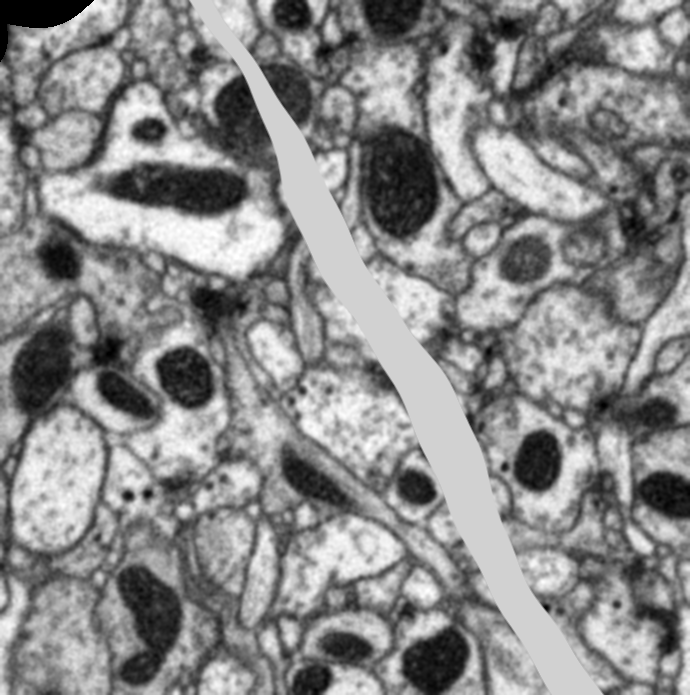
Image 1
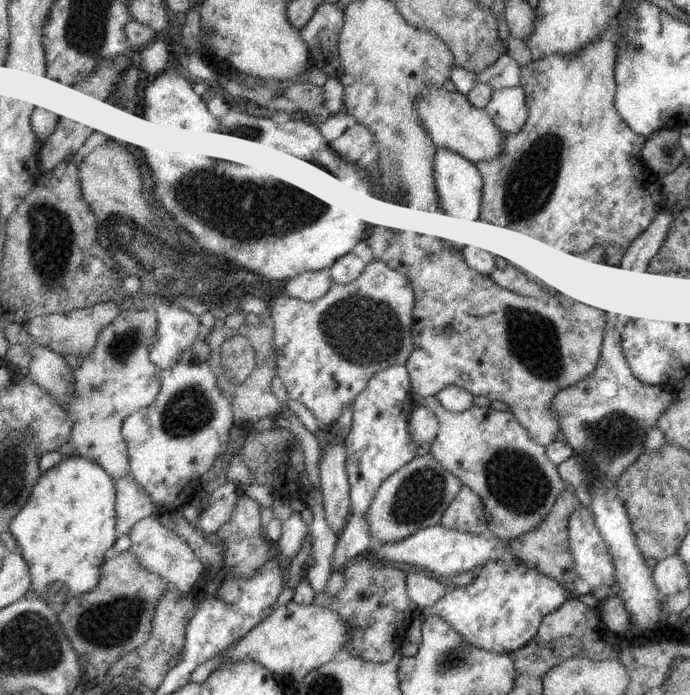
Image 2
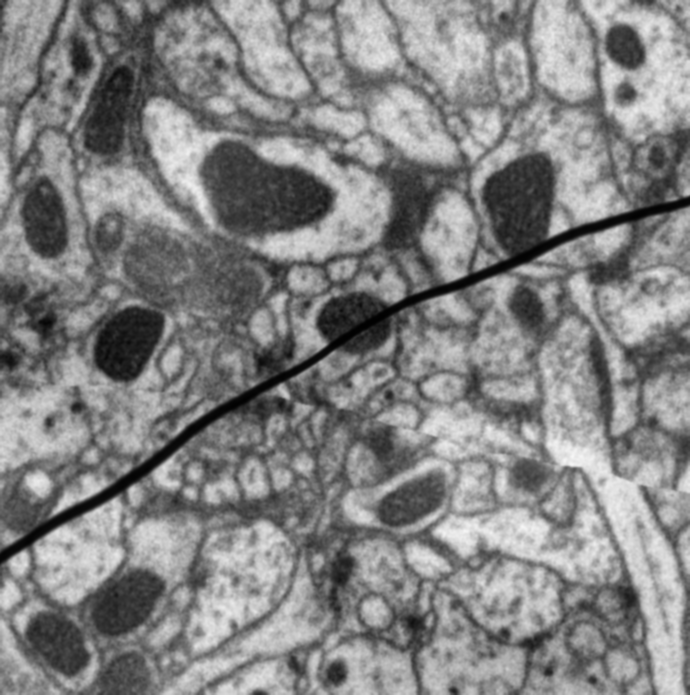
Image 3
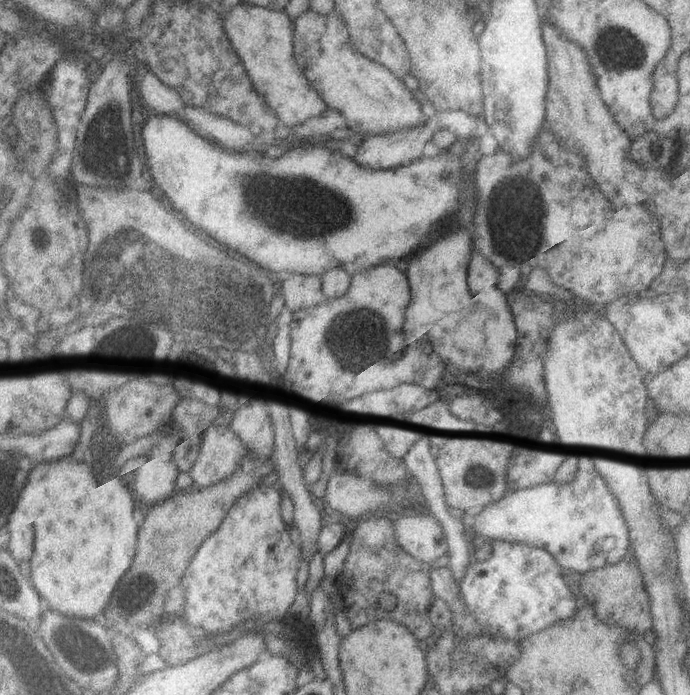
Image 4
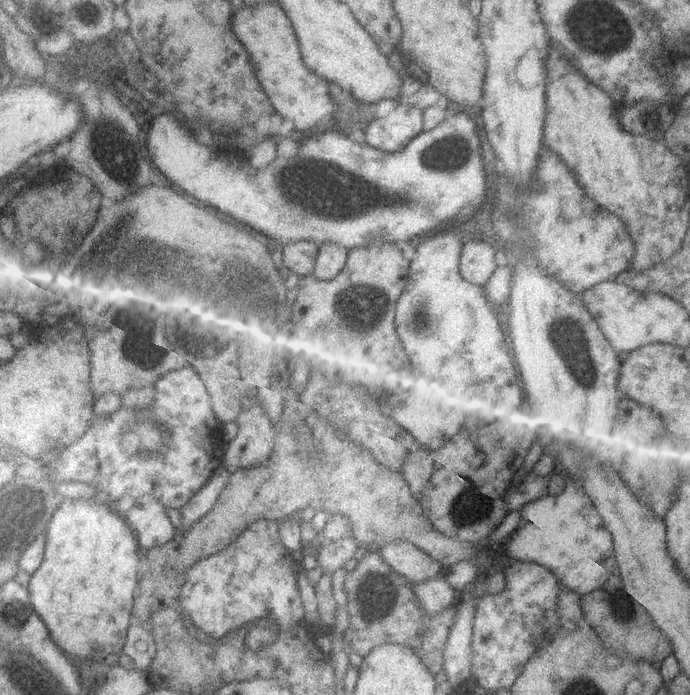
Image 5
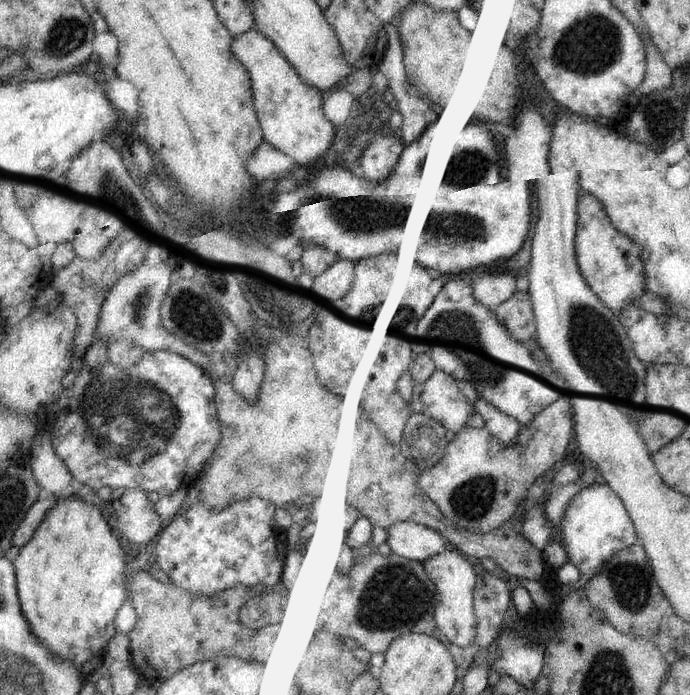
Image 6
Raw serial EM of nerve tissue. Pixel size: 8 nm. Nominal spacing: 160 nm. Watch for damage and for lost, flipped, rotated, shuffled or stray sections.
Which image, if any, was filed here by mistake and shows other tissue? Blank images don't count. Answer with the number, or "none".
none

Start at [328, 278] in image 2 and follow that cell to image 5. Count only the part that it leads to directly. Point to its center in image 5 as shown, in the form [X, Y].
[300, 258]

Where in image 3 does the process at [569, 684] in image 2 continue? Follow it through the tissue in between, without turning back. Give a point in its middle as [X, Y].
[622, 663]

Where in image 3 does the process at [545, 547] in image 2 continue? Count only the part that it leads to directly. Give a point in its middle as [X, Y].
[561, 504]

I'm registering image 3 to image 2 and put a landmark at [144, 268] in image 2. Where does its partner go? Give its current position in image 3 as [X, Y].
[142, 263]

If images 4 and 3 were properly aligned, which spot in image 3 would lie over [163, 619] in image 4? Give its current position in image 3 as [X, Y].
[158, 624]

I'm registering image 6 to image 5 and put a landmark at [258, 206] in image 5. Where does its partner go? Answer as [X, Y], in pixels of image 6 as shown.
[270, 220]

